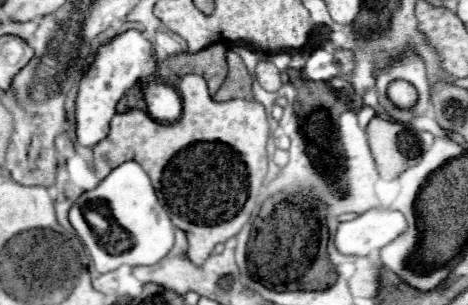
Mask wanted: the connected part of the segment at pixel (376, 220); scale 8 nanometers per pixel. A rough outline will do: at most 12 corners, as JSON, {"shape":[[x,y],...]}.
{"shape":[[374,208],[342,222],[336,248],[368,256],[390,244],[408,222],[402,212]]}

